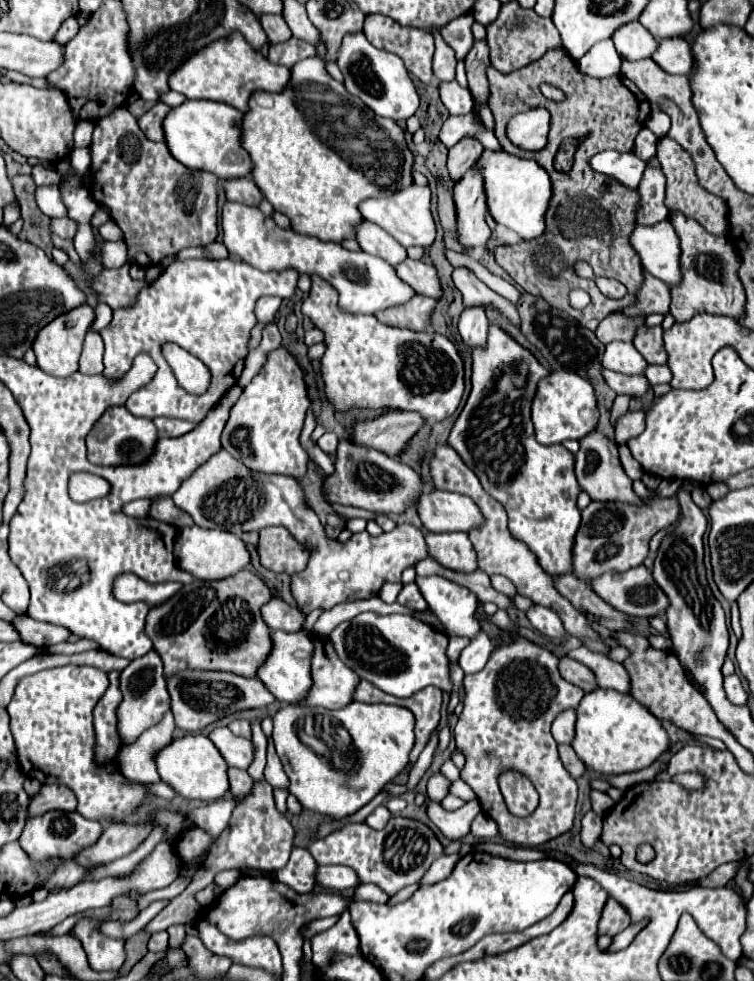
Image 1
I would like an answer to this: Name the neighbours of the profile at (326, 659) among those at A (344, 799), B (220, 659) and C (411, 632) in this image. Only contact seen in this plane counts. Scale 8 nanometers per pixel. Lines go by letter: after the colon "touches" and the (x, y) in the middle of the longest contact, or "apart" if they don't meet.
A: touches (337, 708)
B: apart
C: touches (342, 661)

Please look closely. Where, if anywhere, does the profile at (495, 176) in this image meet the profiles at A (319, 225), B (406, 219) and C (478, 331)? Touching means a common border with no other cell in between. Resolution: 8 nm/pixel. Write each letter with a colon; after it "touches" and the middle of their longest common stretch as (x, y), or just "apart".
A: apart
B: apart
C: apart

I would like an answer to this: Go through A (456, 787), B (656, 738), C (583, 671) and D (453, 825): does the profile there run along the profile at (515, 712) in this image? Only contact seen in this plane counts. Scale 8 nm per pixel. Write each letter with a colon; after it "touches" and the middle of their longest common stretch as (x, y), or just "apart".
A: touches (470, 786)
B: touches (580, 701)
C: touches (568, 680)
D: touches (479, 805)

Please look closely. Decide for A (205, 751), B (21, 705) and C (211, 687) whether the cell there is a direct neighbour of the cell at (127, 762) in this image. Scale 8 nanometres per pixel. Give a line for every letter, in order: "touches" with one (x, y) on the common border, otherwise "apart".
A: touches (156, 757)
B: touches (127, 775)
C: touches (174, 719)

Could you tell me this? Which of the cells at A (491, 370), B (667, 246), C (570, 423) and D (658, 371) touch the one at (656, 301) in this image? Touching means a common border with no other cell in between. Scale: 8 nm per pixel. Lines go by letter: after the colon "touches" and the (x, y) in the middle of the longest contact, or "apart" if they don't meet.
A: apart
B: touches (657, 278)
C: apart
D: apart

